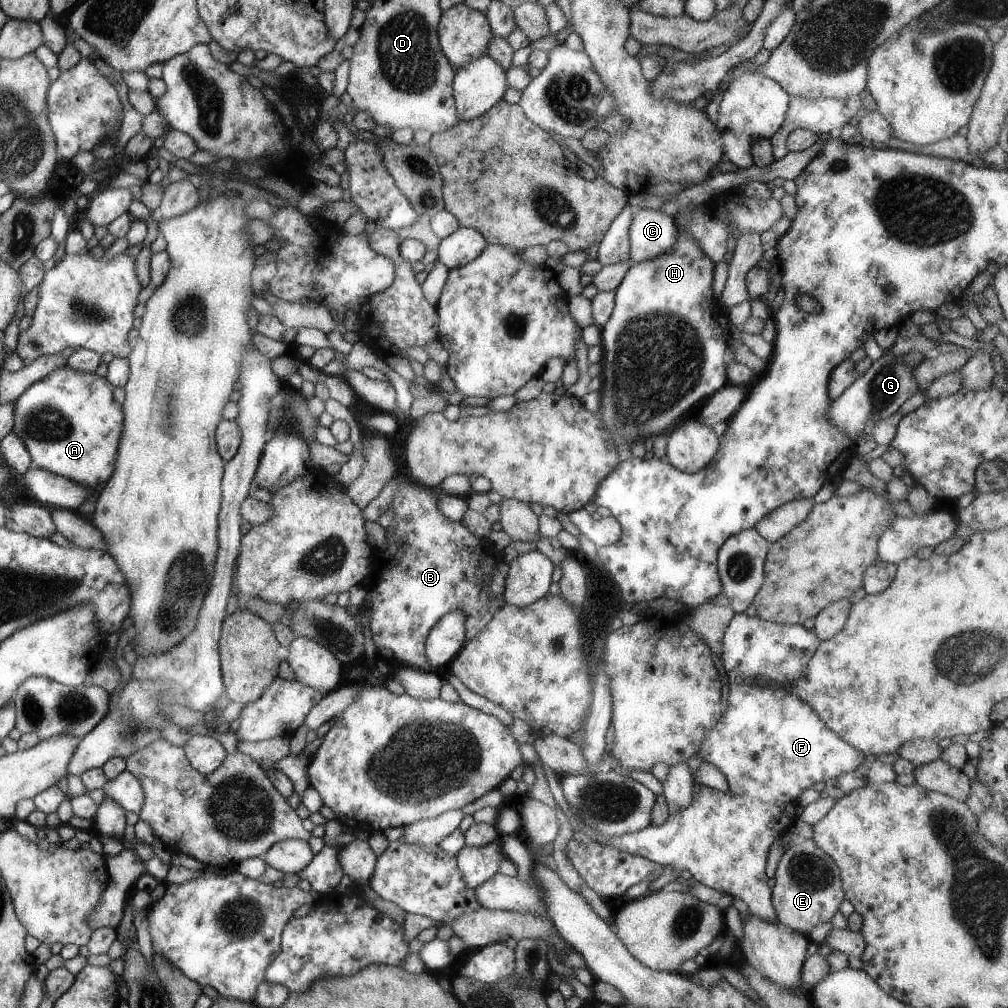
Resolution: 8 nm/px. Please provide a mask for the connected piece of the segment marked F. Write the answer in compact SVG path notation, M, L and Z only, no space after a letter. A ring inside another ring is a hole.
M736 613L727 625L722 639L723 653L719 664L728 675L730 689L728 708L726 710L724 708L719 724L714 725L699 749L703 762L715 764L726 776L729 784L726 791L701 786L686 808L679 813L669 815L669 819L661 825L650 824L638 832L619 837L602 837L571 814L555 772L551 768L544 767L542 763L540 767L544 770L554 801L569 816L575 826L575 832L590 833L598 842L612 845L633 855L643 856L661 867L670 865L676 873L689 870L694 882L731 897L738 896L746 902L752 915L778 923L766 874L770 845L778 837L783 837L789 830L798 826L797 798L806 789L815 782L826 782L856 770L866 755L832 732L806 701L789 690L793 682L803 675L821 643L813 629L806 630L802 625L765 621L758 616L748 617L744 613Z

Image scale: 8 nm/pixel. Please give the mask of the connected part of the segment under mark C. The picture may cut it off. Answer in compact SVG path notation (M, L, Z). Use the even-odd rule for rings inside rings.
M640 202L629 228L630 260L639 263L671 251L677 232L673 217L660 209L647 209Z

